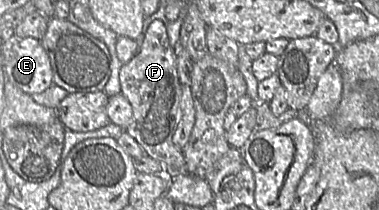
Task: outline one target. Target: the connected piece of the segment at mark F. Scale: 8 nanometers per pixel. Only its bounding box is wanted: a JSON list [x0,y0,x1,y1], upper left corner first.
[119,17,186,176]

